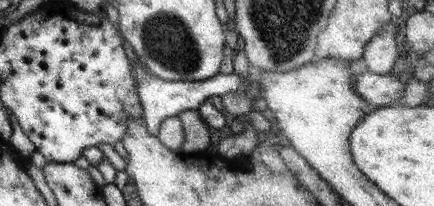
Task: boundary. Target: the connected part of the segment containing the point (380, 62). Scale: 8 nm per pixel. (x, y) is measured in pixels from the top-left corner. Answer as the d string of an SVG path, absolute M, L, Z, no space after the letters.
M387 24L379 30L379 34L371 38L366 44L363 60L367 64L367 70L375 74L387 74L393 70L399 54L397 41L397 24Z

